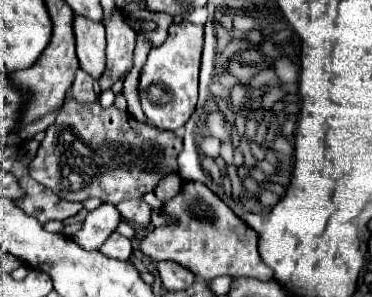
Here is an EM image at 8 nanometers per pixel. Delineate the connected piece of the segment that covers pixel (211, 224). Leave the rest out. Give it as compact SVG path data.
M189 181L185 191L169 199L163 209L177 217L177 225L159 227L141 239L141 251L147 257L155 261L175 261L193 271L201 281L211 281L219 275L255 277L259 281L273 279L273 271L261 261L257 251L259 235L203 183Z

